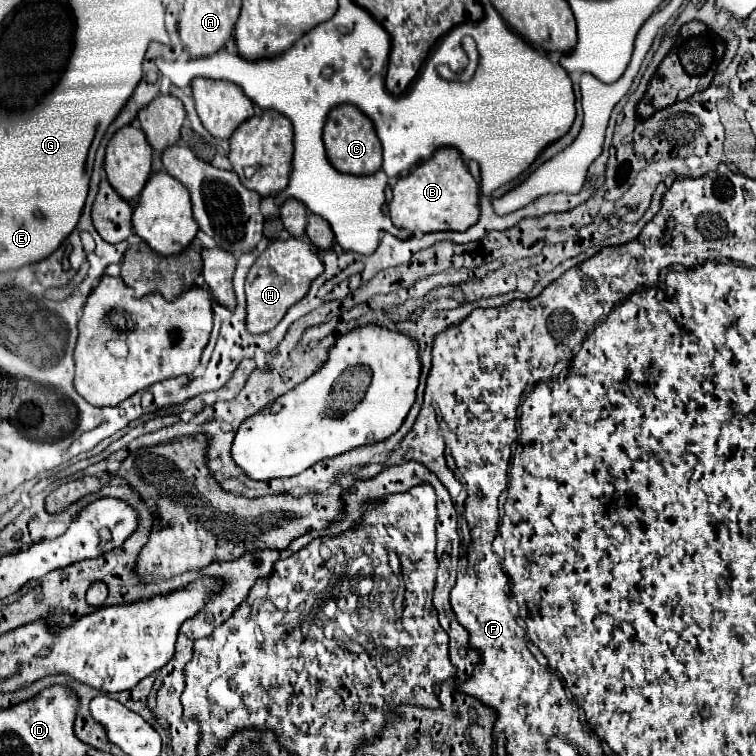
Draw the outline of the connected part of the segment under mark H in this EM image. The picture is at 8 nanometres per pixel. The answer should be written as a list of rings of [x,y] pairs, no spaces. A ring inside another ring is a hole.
[[[287,239],[287,241],[273,241],[253,263],[245,293],[247,293],[247,331],[249,333],[265,333],[271,331],[279,319],[287,313],[291,305],[295,305],[303,295],[309,291],[311,283],[323,273],[323,263],[317,251],[301,241],[301,239]]]

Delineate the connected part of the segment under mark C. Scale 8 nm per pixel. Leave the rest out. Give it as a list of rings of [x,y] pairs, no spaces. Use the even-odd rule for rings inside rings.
[[[339,105],[329,113],[323,129],[323,143],[327,149],[327,159],[341,173],[371,175],[381,169],[381,143],[375,135],[375,127],[371,119],[353,105]]]

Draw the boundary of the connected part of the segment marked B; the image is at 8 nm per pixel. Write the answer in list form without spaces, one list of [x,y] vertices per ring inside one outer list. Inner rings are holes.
[[[451,147],[439,149],[431,159],[417,165],[407,177],[393,187],[393,203],[389,215],[395,227],[409,231],[465,231],[479,221],[479,185],[467,171],[459,153]]]

